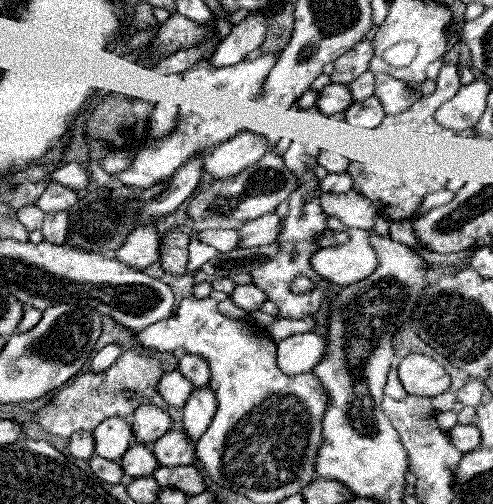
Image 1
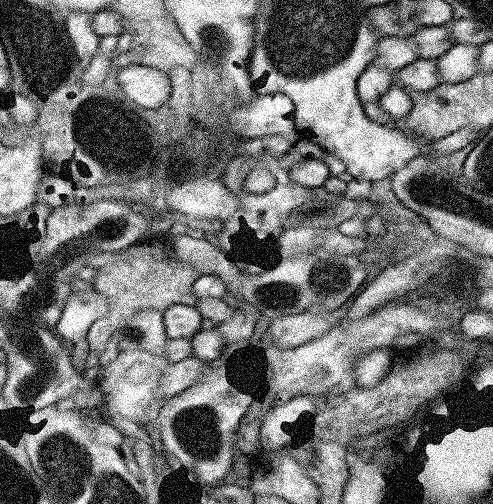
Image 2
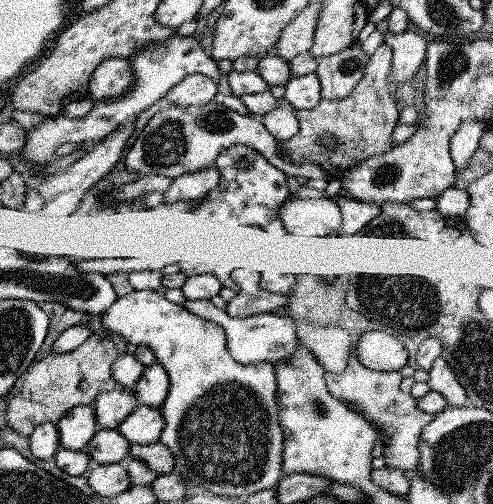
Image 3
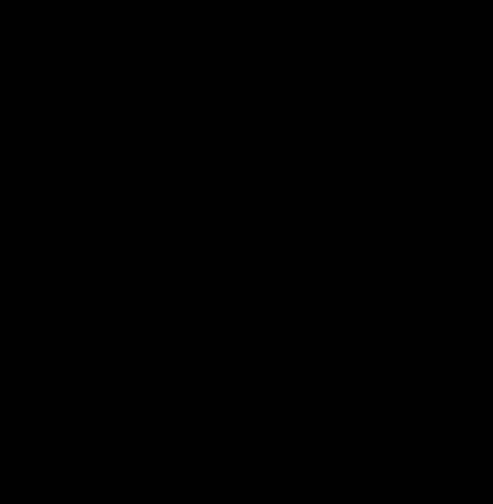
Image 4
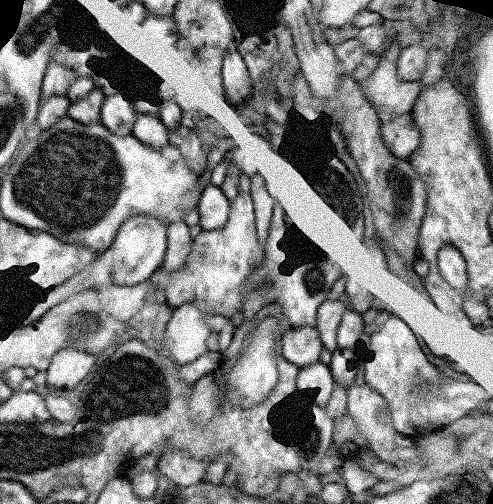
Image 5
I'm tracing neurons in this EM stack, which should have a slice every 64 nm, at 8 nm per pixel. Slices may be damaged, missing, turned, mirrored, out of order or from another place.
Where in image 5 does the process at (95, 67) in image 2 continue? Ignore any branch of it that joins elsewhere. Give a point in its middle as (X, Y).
(61, 409)

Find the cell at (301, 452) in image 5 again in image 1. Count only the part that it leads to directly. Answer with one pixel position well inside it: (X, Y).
(397, 96)

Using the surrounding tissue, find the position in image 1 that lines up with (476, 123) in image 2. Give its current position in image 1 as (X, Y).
(92, 374)

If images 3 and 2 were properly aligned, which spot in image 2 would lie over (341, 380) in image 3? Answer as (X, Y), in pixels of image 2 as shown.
(185, 63)

